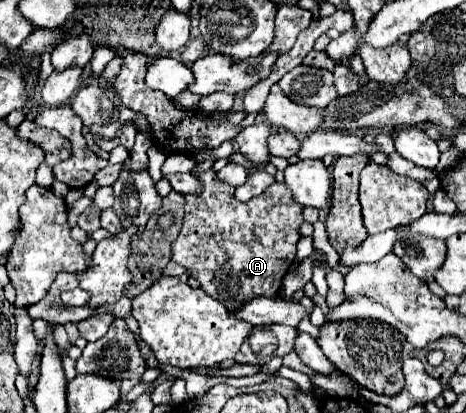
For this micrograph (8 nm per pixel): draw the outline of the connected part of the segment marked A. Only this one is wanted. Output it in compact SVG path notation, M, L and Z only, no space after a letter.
M197 162L191 169L191 175L201 181L203 189L201 193L185 195L183 227L179 231L179 237L171 245L171 261L185 267L187 273L201 283L201 289L209 297L223 303L231 313L255 297L277 297L281 281L295 261L295 245L299 241L297 227L303 223L303 207L291 197L291 189L285 183L273 183L259 197L241 203L233 197L235 189L217 179L215 169L200 170Z

